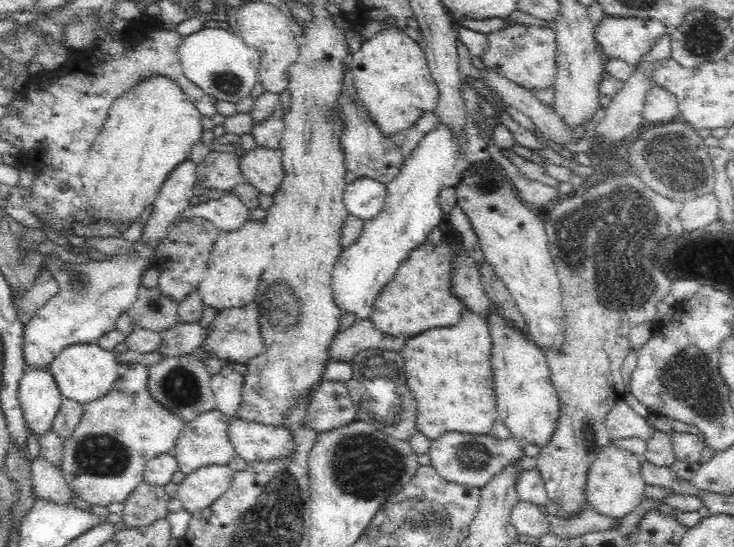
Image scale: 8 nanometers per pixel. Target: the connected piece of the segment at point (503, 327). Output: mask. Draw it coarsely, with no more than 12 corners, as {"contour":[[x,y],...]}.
{"contour":[[492,305],[499,420],[545,447],[560,412],[542,350]]}

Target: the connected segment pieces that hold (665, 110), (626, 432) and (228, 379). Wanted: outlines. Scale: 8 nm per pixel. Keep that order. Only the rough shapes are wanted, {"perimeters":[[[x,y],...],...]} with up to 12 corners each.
{"perimeters":[[[654,86],[642,119],[658,125],[680,119],[676,97]],[[623,399],[606,415],[610,439],[648,440],[652,427]],[[225,366],[210,378],[216,409],[236,418],[243,376]]]}

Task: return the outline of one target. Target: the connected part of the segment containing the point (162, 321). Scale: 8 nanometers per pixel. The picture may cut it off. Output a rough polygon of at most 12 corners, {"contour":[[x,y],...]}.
{"contour":[[142,286],[126,313],[160,333],[178,324],[178,302]]}

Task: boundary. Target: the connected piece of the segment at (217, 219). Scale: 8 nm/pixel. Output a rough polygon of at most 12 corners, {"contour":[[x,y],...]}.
{"contour":[[234,193],[191,205],[184,218],[200,217],[232,232],[249,220],[250,209]]}

